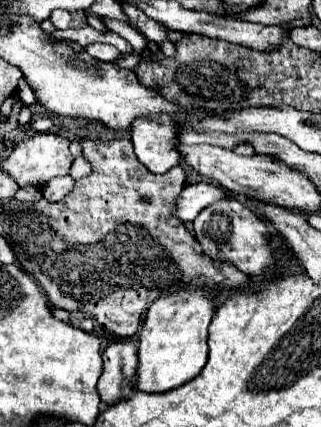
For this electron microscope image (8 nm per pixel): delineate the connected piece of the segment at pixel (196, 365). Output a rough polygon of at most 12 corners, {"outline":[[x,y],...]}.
{"outline":[[157,298],[139,332],[137,388],[165,392],[207,364],[215,298]]}

